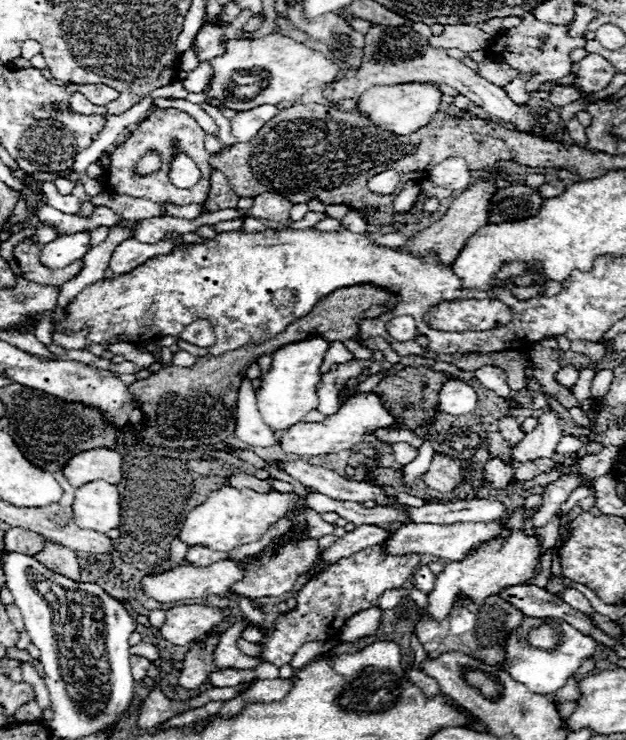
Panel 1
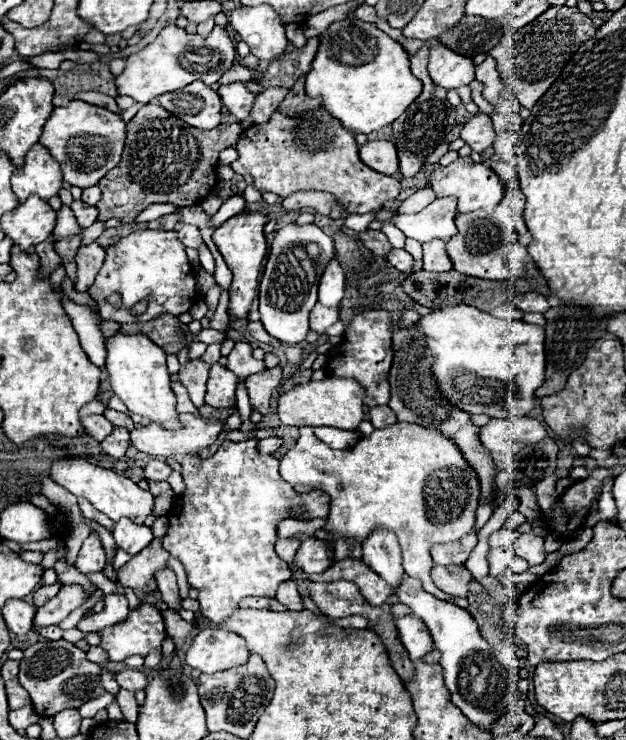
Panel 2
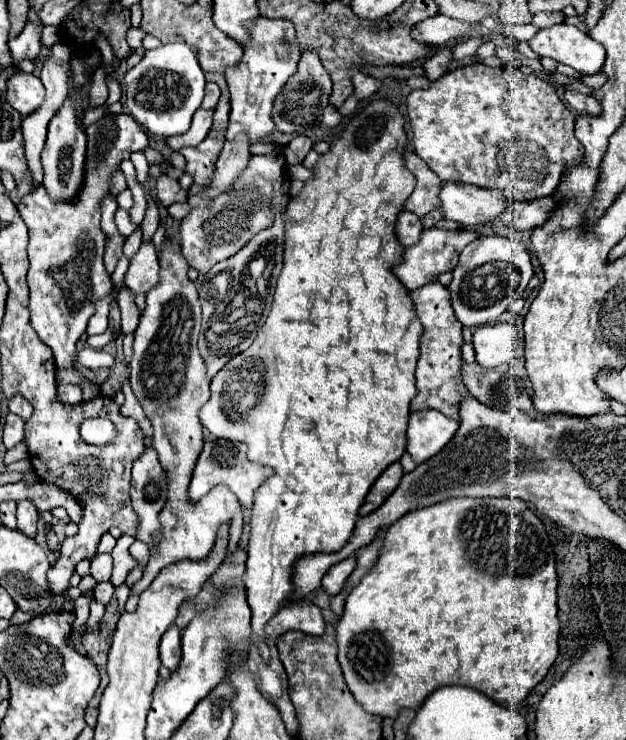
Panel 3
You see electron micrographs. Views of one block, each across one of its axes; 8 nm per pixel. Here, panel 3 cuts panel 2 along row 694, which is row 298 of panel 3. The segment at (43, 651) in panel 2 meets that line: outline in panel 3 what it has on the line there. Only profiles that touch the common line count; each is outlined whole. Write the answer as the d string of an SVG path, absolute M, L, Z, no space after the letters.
M104 114L96 124L86 128L88 154L86 178L78 196L78 204L58 204L50 200L40 186L26 194L18 204L20 216L28 226L28 288L30 288L30 314L32 328L44 344L54 352L56 366L74 368L76 342L86 332L86 324L94 314L92 300L104 298L112 290L110 274L104 268L106 234L100 228L100 200L108 194L112 172L120 162L130 158L132 152L148 146L148 134L130 114Z

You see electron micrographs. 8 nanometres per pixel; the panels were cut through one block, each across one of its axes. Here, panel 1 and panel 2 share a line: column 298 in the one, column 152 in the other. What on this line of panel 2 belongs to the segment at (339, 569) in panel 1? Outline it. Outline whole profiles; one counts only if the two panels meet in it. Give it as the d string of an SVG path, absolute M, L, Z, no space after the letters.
M154 590L154 592L150 592L148 596L142 598L142 602L140 602L140 606L136 610L130 610L126 620L122 620L122 622L118 622L114 626L98 630L98 634L100 634L100 648L104 648L104 652L108 654L108 660L122 662L128 656L136 656L136 654L146 656L152 648L160 648L162 646L162 640L166 638L166 632L164 632L162 612L156 606L158 600L160 600L160 592Z

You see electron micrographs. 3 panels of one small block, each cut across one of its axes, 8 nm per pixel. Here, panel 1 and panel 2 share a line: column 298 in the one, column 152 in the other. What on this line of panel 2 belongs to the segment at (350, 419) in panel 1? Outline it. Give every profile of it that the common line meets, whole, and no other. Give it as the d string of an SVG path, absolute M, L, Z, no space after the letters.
M180 414L182 428L178 432L166 430L162 424L148 424L130 432L132 444L152 456L174 456L180 460L186 454L198 454L200 448L208 448L222 432L222 420L208 422L194 414Z

